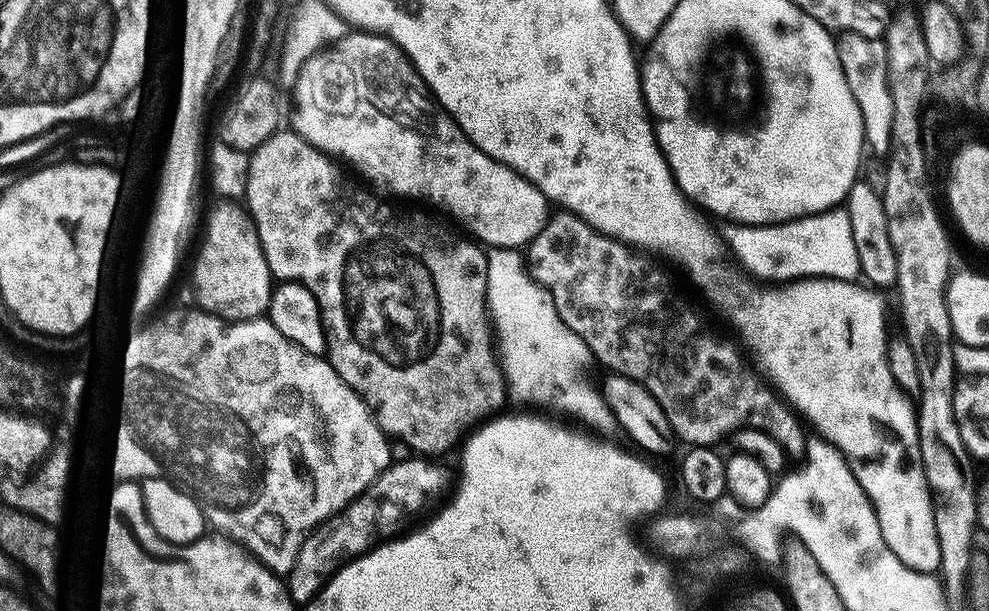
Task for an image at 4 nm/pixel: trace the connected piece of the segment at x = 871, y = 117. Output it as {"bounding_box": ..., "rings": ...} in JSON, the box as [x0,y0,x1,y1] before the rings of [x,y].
{"bounding_box":[836,32,894,153],"rings":[[[841,32],[836,40],[838,62],[842,62],[842,74],[846,74],[846,86],[858,102],[862,114],[864,142],[869,149],[887,153],[892,147],[892,123],[894,102],[888,85],[887,46],[883,39],[871,40],[857,32]]]}

